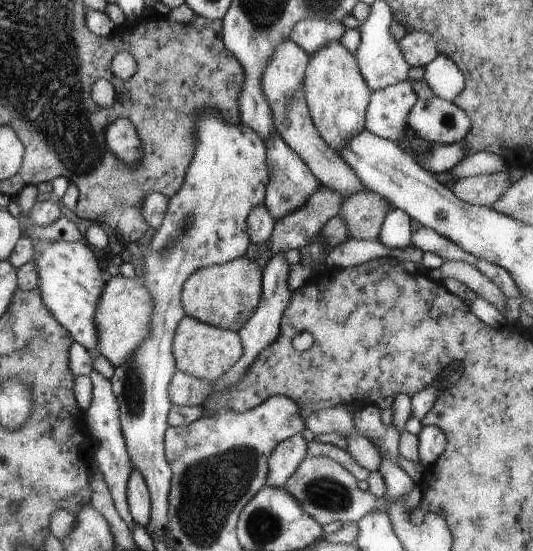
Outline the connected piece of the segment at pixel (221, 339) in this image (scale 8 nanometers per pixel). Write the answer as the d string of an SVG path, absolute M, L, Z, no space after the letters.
M189 316L182 317L176 325L171 342L175 368L186 374L207 381L218 380L228 368L233 367L243 348L238 333L198 322Z

